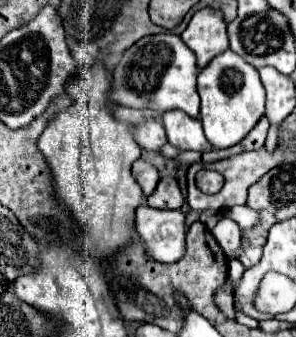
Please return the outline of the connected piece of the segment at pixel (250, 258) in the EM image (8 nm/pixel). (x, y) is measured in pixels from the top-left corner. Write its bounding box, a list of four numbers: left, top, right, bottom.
[238,245,262,269]

